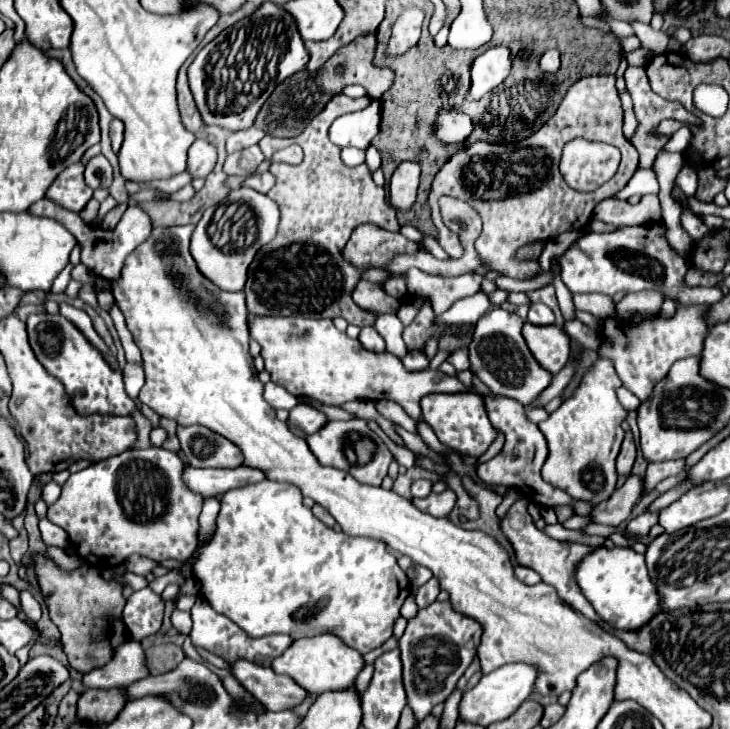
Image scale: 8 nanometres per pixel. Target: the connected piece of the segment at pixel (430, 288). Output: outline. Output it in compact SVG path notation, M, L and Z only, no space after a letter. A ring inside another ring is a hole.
M410 269L402 275L392 275L392 279L396 277L406 279L406 287L414 297L428 295L432 299L436 315L448 311L454 301L474 295L485 280L485 277L479 273L466 273L458 277L436 277L420 269Z

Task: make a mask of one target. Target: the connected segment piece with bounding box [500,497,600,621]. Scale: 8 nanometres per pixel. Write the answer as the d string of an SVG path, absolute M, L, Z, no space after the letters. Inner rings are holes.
M528 499L518 500L508 511L506 517L500 519L500 529L502 533L508 537L508 541L512 543L514 547L514 553L516 553L516 561L524 567L530 567L534 569L544 583L552 585L558 593L560 593L560 599L562 601L568 601L568 605L572 605L574 609L580 609L580 613L584 613L586 617L592 617L596 621L600 621L600 617L596 615L596 611L588 605L588 601L584 599L584 595L580 593L580 587L576 585L574 581L574 567L576 567L576 561L580 561L580 557L584 557L586 553L592 551L592 547L588 545L580 545L580 543L568 543L568 541L556 541L552 537L548 537L544 531L540 531L532 517L528 517ZM510 517L514 519L514 523L510 521Z

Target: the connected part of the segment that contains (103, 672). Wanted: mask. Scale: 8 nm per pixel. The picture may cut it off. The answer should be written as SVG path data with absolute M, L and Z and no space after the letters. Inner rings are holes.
M126 641L116 651L116 657L100 669L92 669L88 675L82 677L82 683L86 689L116 689L130 685L132 681L138 681L140 677L146 675L146 667L142 663L142 653L136 651L130 643L136 641Z

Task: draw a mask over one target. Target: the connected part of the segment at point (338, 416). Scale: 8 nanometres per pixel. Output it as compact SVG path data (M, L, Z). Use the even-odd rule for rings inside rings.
M315 405L314 408L322 411L328 417L329 420L343 420L347 421L350 419L354 419L356 415L354 413L349 413L341 408L335 406L328 406L328 405Z

